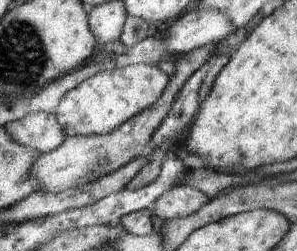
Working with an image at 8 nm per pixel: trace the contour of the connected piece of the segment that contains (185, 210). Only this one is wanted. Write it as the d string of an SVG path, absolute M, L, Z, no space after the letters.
M190 185L172 187L170 191L162 193L159 199L156 199L156 203L152 206L152 213L160 219L172 221L196 213L208 201L210 199L202 191Z

